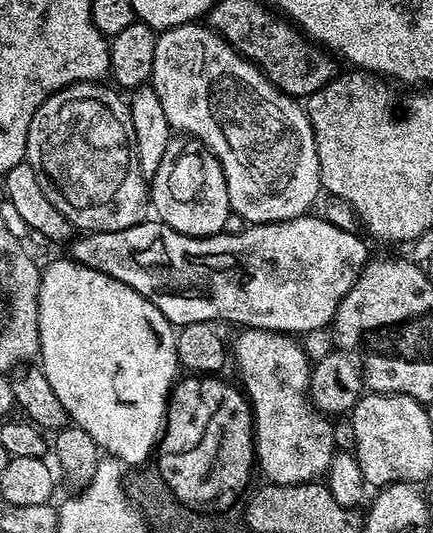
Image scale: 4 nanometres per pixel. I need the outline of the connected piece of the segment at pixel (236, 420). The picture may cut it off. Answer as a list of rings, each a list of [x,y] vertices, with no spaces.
[[[186,375],[175,384],[170,391],[170,399],[166,403],[166,420],[156,446],[156,453],[184,451],[182,445],[188,445],[190,439],[194,445],[196,439],[200,439],[200,433],[204,431],[210,419],[214,419],[214,425],[224,423],[224,433],[226,429],[234,433],[232,437],[234,455],[230,455],[228,463],[216,461],[216,465],[220,467],[212,467],[212,471],[200,471],[196,469],[196,465],[192,465],[192,469],[180,469],[182,467],[180,455],[156,455],[156,461],[164,461],[164,465],[156,465],[156,467],[168,467],[168,471],[164,471],[162,478],[174,492],[175,501],[190,509],[197,509],[200,513],[211,515],[218,515],[224,511],[224,503],[220,501],[220,489],[222,487],[226,489],[228,487],[226,483],[232,481],[234,495],[241,498],[247,492],[246,484],[250,481],[250,472],[255,472],[256,469],[254,414],[249,400],[237,384],[229,385],[220,378],[222,377],[218,375]]]

